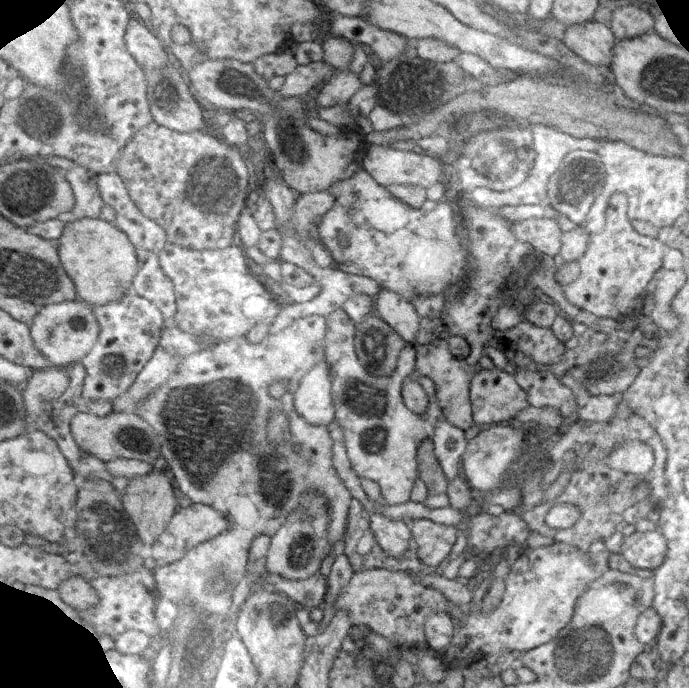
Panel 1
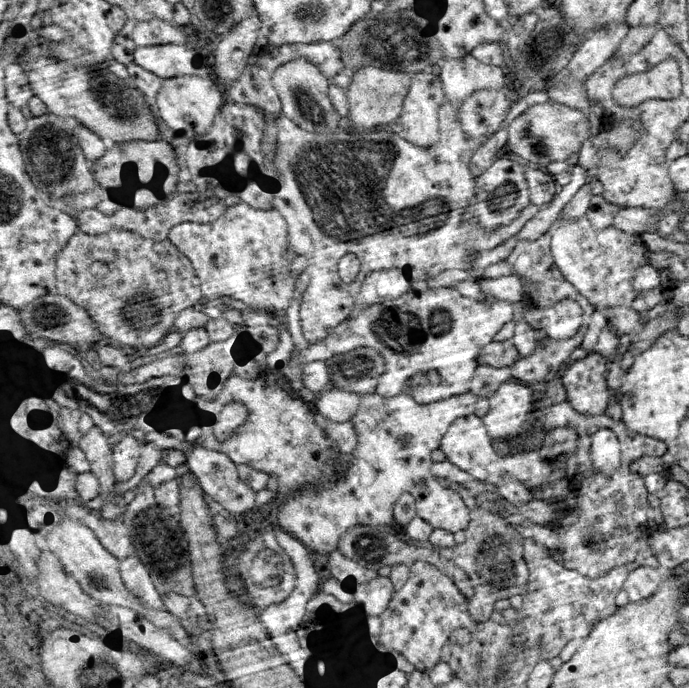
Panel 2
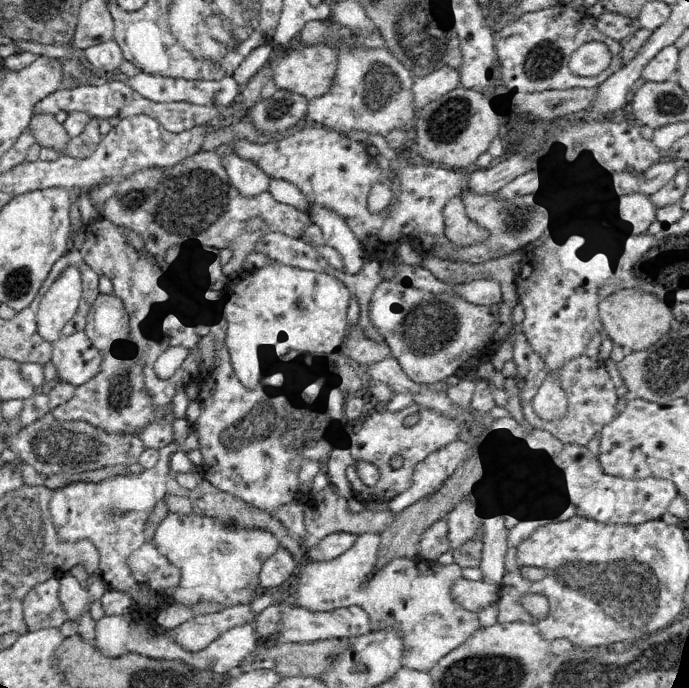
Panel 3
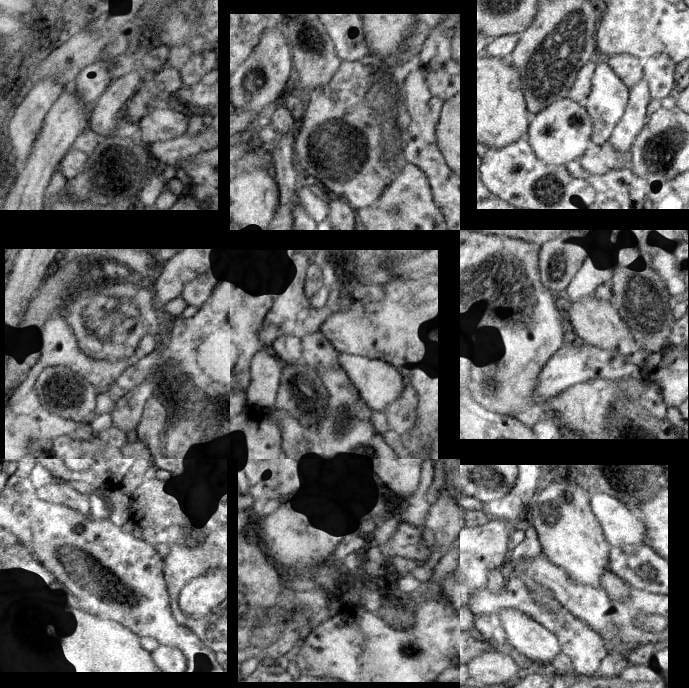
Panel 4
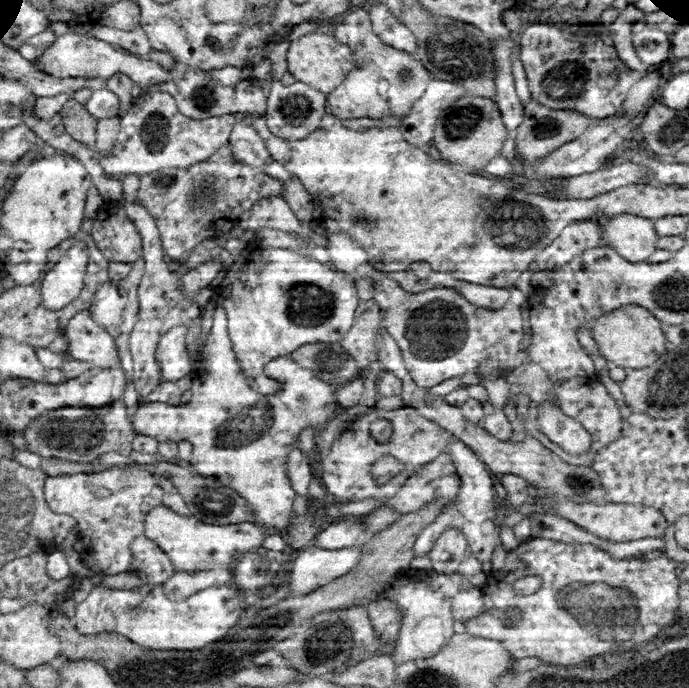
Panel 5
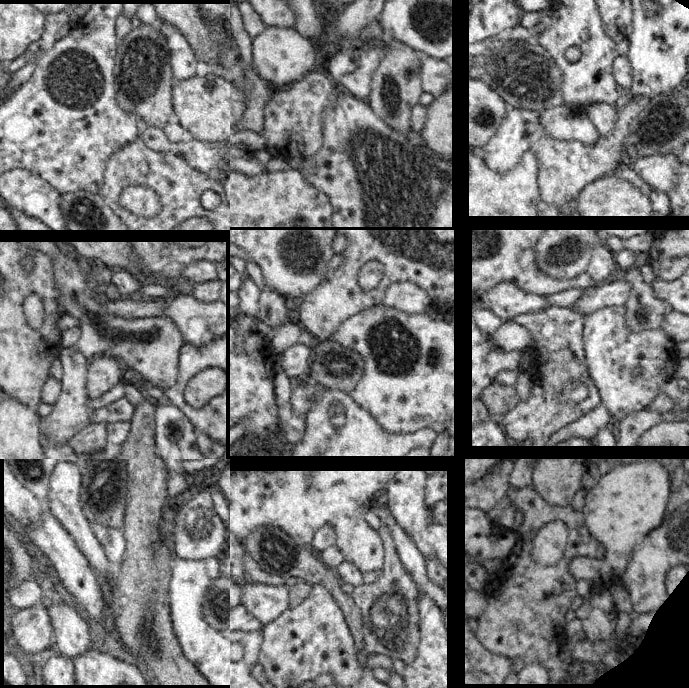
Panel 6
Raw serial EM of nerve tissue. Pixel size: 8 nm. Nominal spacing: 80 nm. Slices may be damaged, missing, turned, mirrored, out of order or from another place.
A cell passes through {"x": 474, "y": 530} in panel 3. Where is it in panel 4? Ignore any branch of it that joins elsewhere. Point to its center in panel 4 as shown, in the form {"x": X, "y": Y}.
{"x": 161, "y": 124}

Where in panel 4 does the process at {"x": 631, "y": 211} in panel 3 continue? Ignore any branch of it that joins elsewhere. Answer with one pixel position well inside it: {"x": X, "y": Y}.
{"x": 560, "y": 134}

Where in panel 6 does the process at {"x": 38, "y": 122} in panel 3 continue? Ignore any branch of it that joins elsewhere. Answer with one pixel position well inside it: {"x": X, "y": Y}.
{"x": 682, "y": 436}

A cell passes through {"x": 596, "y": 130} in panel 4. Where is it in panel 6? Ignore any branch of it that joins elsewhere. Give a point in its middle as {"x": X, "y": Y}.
{"x": 274, "y": 13}

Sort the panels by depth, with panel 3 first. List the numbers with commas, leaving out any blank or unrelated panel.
3, 5, 6, 2, 1, 4

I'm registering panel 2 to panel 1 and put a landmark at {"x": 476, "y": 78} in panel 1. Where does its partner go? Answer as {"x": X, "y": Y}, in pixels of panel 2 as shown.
{"x": 182, "y": 593}

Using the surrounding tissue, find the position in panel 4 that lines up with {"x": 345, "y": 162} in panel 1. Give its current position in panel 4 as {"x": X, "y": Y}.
{"x": 212, "y": 187}

